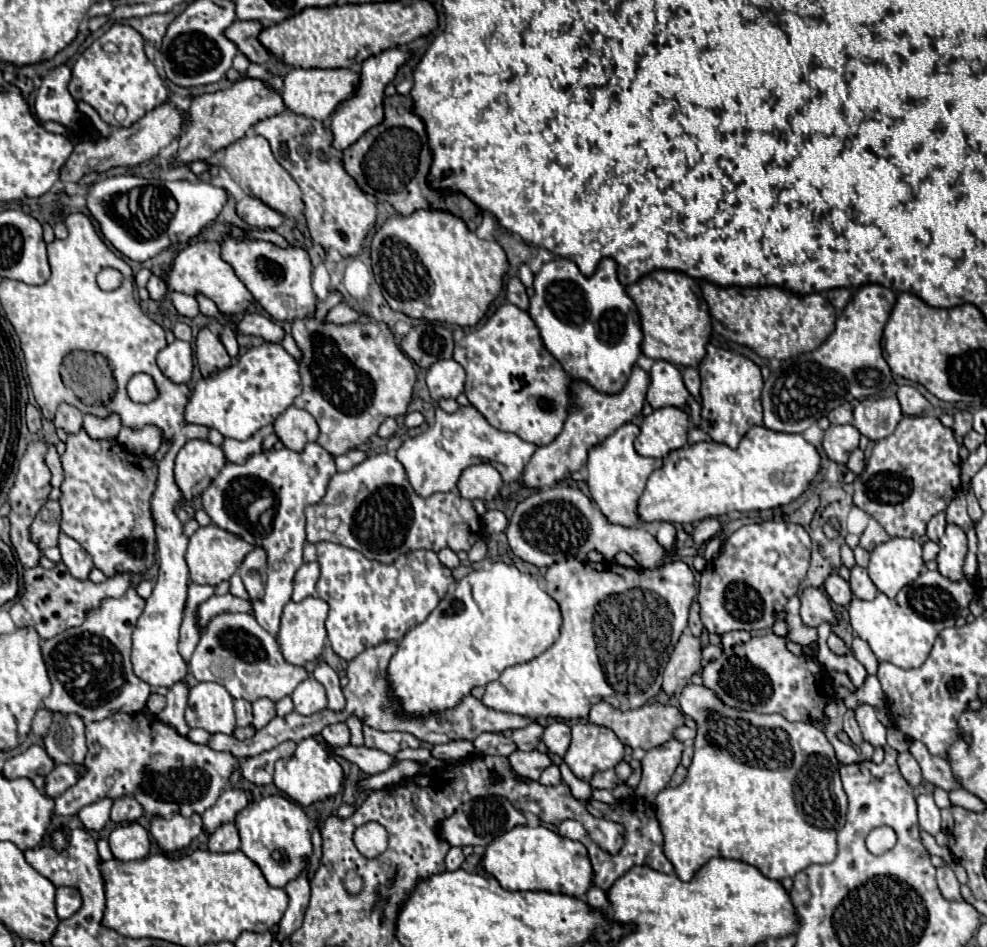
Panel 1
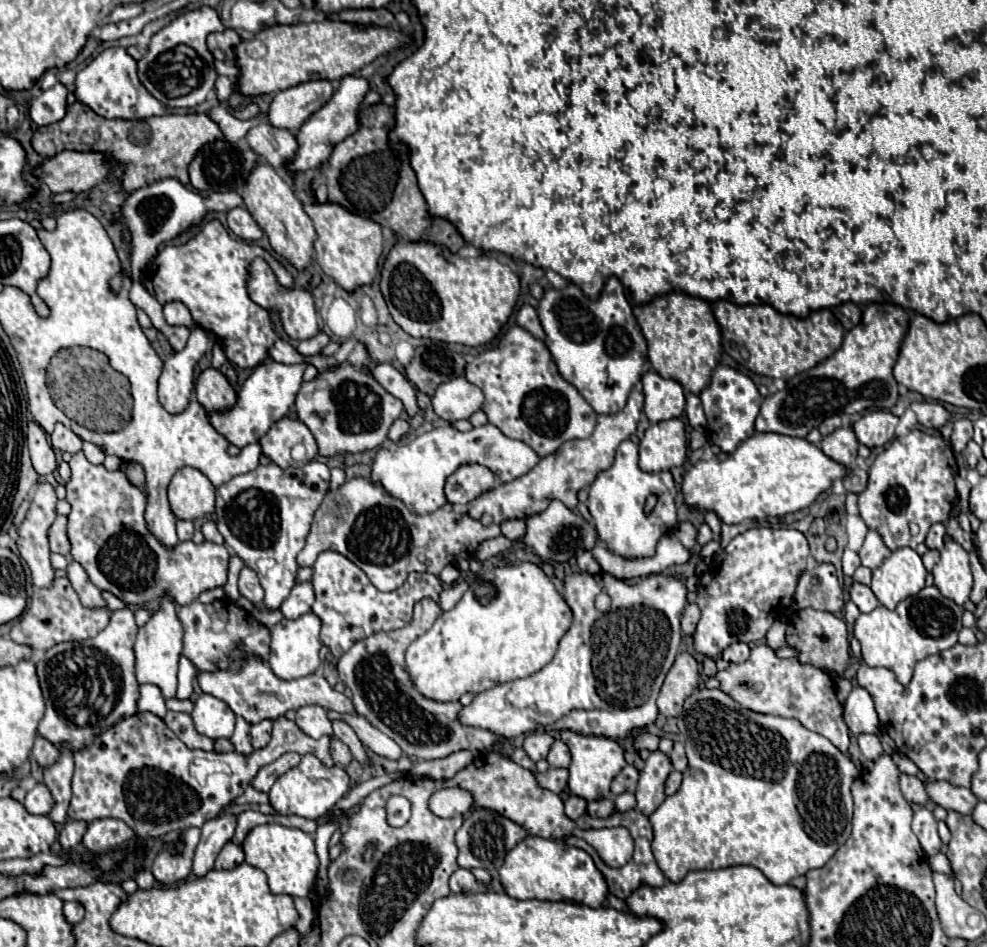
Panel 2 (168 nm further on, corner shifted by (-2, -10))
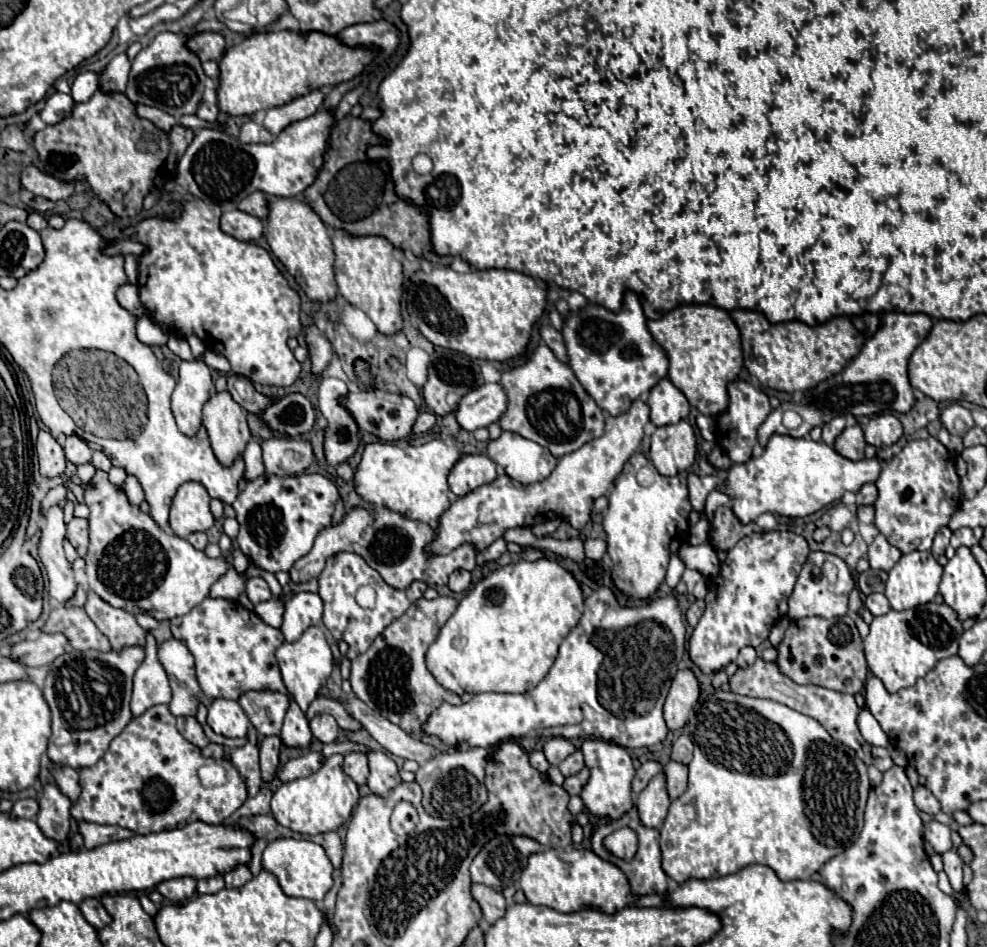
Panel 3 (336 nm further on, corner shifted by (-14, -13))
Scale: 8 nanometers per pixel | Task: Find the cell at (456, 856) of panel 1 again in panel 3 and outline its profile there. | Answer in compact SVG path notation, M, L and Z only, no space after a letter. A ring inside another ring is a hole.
M472 885L472 897L480 903L480 909L482 909L482 915L484 915L484 921L488 925L494 925L500 917L504 917L508 905L506 905L506 899L502 897L502 893L496 893L492 891L490 887L486 885Z

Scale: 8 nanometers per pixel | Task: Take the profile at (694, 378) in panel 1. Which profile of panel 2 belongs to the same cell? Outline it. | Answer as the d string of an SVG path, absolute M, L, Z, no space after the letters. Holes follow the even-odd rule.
M692 392L686 394L686 414L688 414L690 426L702 432L704 426L706 426L706 418L704 418L704 410L702 410L700 398L696 394L692 394Z

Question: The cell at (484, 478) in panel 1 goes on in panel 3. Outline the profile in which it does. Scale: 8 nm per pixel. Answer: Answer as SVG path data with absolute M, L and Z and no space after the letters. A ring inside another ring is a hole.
M462 455L448 473L448 487L454 495L462 497L472 489L492 483L496 479L496 465L486 455Z

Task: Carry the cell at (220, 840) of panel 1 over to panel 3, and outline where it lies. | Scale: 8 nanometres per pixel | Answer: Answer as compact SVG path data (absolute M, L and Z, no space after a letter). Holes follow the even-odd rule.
M240 865L240 867L236 867L234 871L230 871L230 873L224 875L224 881L226 881L226 887L228 887L228 889L230 889L230 887L238 889L238 887L242 887L244 883L248 883L250 879L252 879L252 873L250 873L250 869L248 869L246 865Z

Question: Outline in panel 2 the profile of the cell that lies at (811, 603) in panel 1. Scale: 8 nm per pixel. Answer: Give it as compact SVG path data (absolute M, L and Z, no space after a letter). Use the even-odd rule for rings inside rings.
M804 608L804 610L798 610L790 618L790 624L794 626L796 632L786 632L786 640L788 640L790 646L798 648L798 652L800 652L798 660L800 662L812 664L812 666L816 666L820 670L826 670L826 672L836 672L836 674L844 672L844 668L848 666L848 660L850 660L848 630L846 630L844 620L836 618L830 612L822 612L822 610L814 610L814 608Z

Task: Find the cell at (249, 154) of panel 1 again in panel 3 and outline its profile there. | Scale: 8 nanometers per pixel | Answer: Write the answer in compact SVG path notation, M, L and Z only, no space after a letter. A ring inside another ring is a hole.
M272 199L266 225L266 239L272 253L282 261L286 271L296 279L298 287L306 293L308 299L320 303L336 299L338 287L334 273L332 239L326 225L306 203L294 199Z

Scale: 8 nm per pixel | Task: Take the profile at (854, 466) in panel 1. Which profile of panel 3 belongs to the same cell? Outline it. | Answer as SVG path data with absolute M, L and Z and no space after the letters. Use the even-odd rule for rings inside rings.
M864 485L864 487L858 491L856 497L858 497L858 499L856 499L856 505L874 505L874 501L876 501L876 497L878 497L878 489L876 489L876 485Z

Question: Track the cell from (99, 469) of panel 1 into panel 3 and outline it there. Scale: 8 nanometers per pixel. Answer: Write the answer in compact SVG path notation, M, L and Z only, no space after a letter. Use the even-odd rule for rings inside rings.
M96 471L84 493L90 507L90 549L84 557L90 589L108 605L126 611L144 611L158 621L186 615L208 597L210 585L230 567L224 557L210 559L186 539L156 525L156 521L130 505L124 489L108 481L108 473Z

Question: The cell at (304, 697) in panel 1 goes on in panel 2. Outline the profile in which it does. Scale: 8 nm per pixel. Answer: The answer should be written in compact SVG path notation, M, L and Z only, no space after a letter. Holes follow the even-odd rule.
M302 706L296 710L296 724L312 738L332 736L332 722L322 706Z

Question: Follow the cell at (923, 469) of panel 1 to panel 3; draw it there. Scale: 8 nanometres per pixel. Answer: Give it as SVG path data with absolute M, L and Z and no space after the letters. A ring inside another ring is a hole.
M936 437L910 441L898 455L884 463L876 487L878 499L874 503L874 525L888 543L902 553L910 553L914 549L928 551L936 531L942 525L948 525L960 503L960 477L956 475L954 457Z

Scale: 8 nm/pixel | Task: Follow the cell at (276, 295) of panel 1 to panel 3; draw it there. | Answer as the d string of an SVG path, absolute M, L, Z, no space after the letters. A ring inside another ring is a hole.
M308 327L306 333L306 343L308 343L308 351L310 351L310 363L312 363L312 373L316 377L322 377L324 371L328 369L328 363L334 357L332 345L330 341L318 333L316 327Z

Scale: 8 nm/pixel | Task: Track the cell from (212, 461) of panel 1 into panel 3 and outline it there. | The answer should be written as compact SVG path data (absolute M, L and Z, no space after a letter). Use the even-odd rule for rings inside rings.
M184 483L170 509L170 527L176 537L186 537L188 533L208 531L214 525L214 517L210 513L210 495L200 483Z

